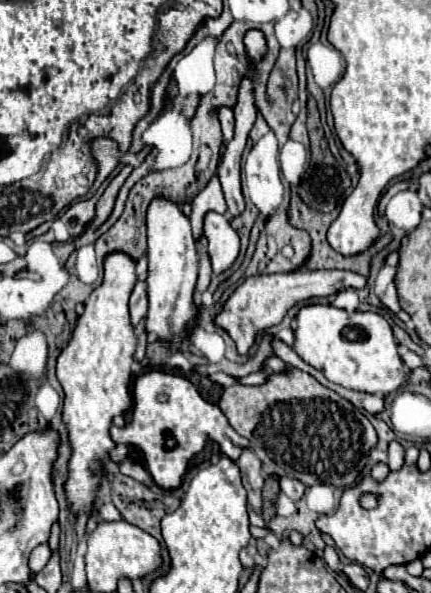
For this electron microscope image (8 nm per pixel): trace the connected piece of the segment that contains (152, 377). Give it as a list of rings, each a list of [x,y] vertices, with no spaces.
[[[157,370],[147,372],[135,380],[131,422],[121,428],[113,424],[111,438],[115,444],[131,444],[141,448],[149,474],[153,476],[155,484],[165,490],[179,488],[181,476],[187,470],[187,462],[191,456],[203,450],[207,438],[215,440],[231,460],[239,458],[241,450],[249,446],[249,440],[229,428],[229,420],[225,420],[225,414],[219,410],[219,406],[205,402],[187,378]]]

